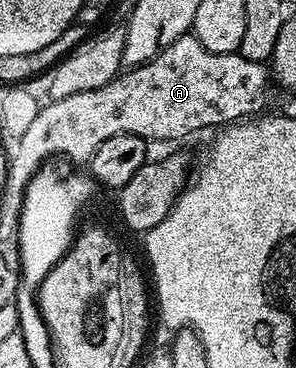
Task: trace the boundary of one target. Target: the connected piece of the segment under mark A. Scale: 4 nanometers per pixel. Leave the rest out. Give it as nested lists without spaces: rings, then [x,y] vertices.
[[[188,32],[173,40],[173,44],[145,64],[132,66],[120,73],[100,90],[79,92],[77,96],[65,96],[65,100],[56,102],[48,101],[47,106],[39,109],[29,127],[27,142],[23,142],[23,162],[37,162],[43,166],[54,154],[64,154],[75,162],[86,163],[95,155],[97,148],[109,140],[109,136],[132,134],[148,140],[156,138],[159,142],[171,142],[174,138],[189,137],[194,130],[207,130],[210,126],[223,128],[258,115],[258,110],[267,102],[271,86],[273,82],[264,63],[245,60],[245,56],[237,52],[209,52],[209,48],[201,45],[194,33]]]

